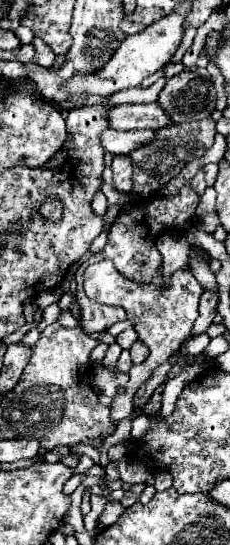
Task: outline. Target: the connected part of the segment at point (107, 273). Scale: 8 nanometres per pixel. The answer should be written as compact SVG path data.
M96 262L90 264L84 272L84 292L90 300L94 302L102 302L102 304L110 304L110 306L120 306L126 310L128 320L132 322L134 330L138 332L138 338L150 348L150 356L142 362L142 364L134 364L130 368L130 380L126 384L126 388L114 398L112 404L112 414L114 420L120 422L122 418L132 414L132 398L138 390L138 386L142 386L142 382L146 382L146 378L150 378L150 374L164 364L180 346L182 342L192 334L192 326L194 320L198 318L198 302L202 296L202 286L200 282L194 278L194 274L190 270L176 270L174 274L170 274L170 278L164 278L162 268L158 268L154 280L150 284L140 284L134 280L124 278L114 266L112 262Z

